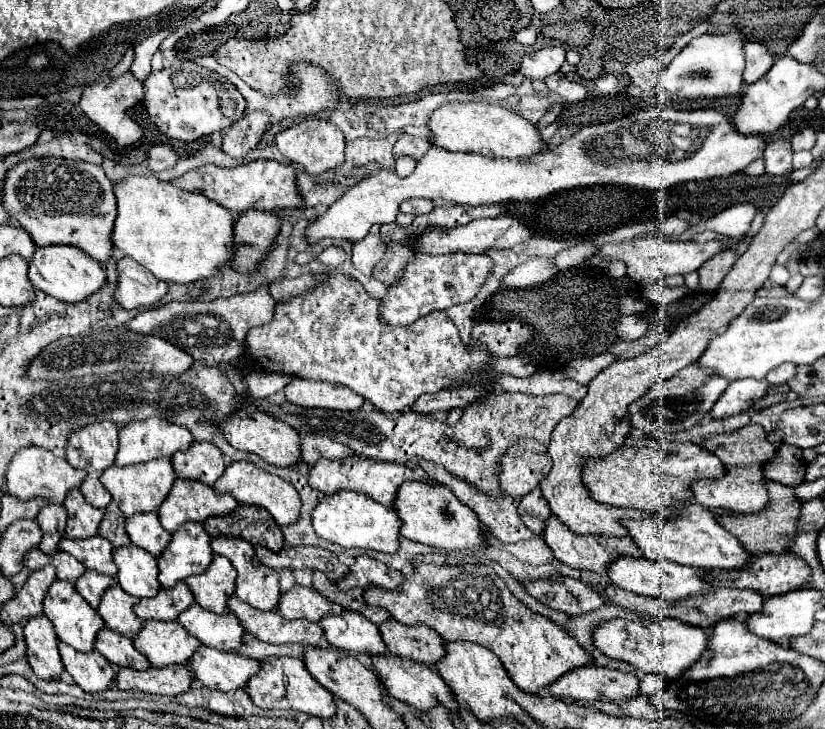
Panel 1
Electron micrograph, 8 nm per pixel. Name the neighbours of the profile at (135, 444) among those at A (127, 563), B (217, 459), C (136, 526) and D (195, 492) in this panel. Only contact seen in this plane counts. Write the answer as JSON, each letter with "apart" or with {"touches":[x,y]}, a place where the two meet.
{"A":"apart","B":{"touches":[182,450]},"C":"apart","D":"apart"}

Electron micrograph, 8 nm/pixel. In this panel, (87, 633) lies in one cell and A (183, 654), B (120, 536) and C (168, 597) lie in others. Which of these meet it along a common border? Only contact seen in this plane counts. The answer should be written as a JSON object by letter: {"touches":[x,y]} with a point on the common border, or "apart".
{"A":"apart","B":"apart","C":"apart"}

